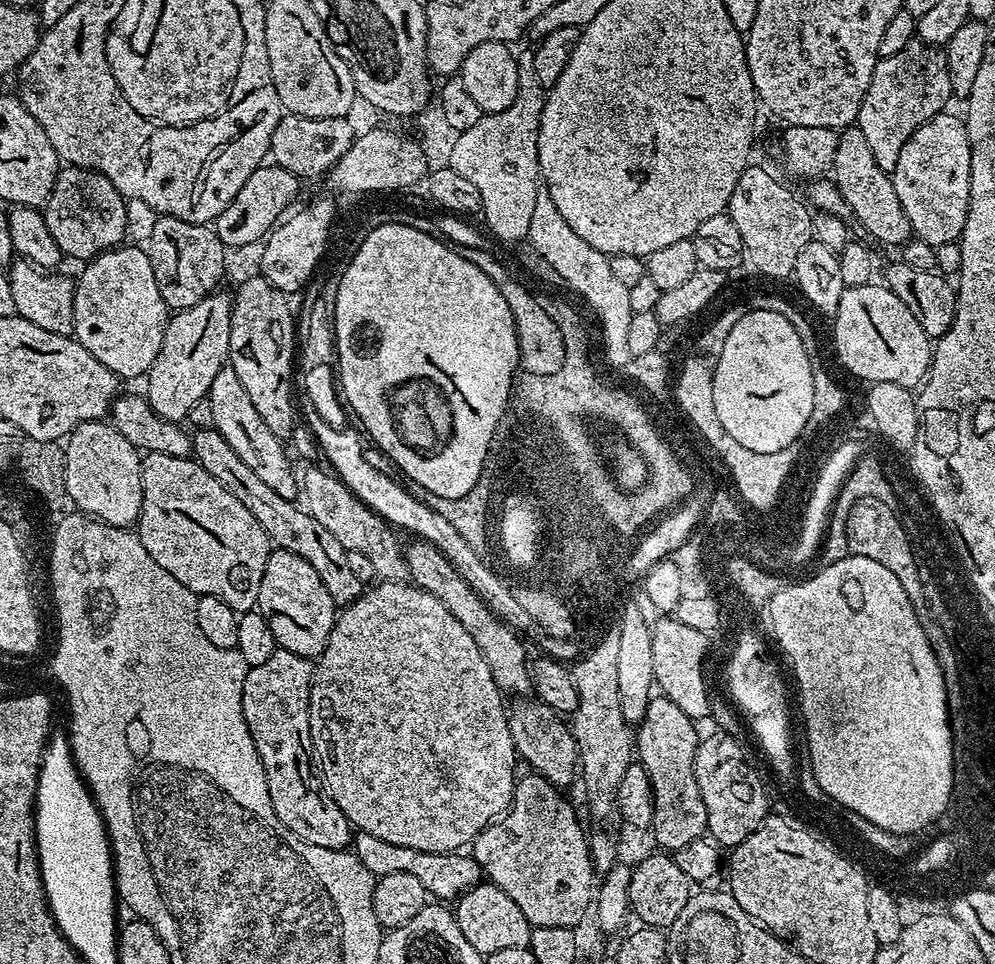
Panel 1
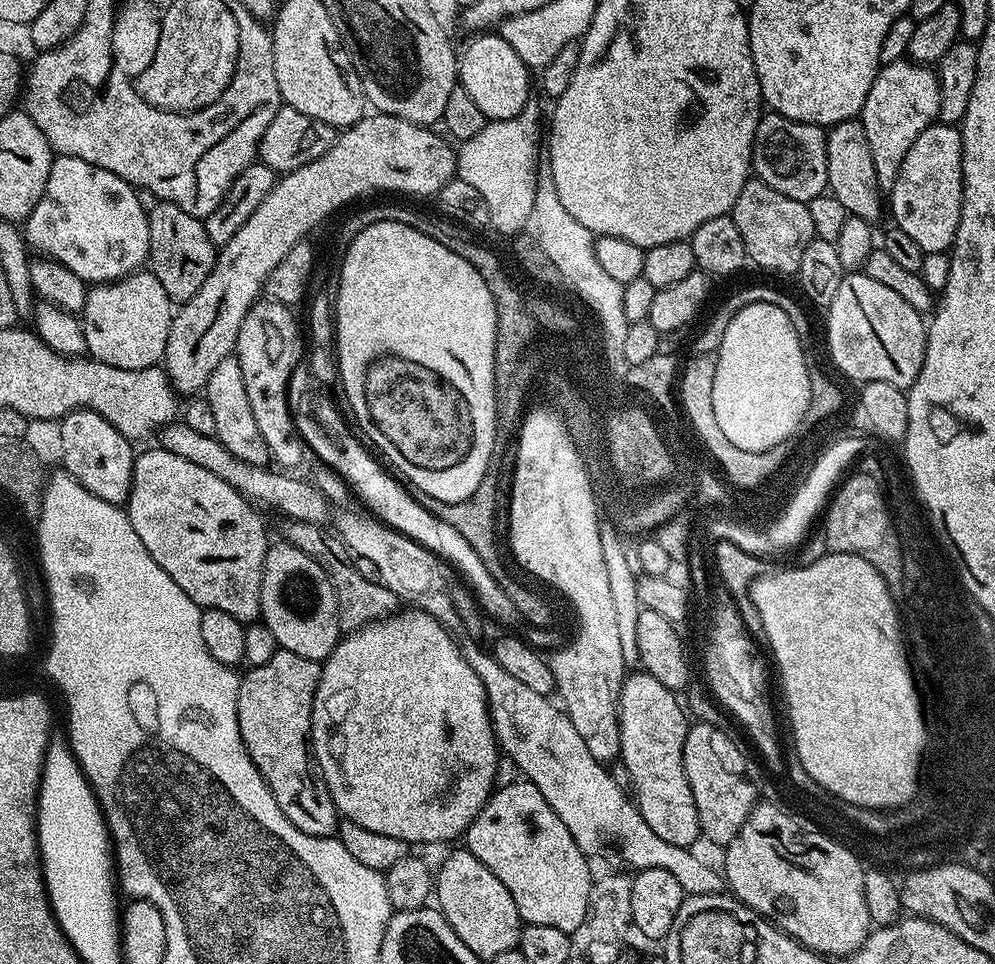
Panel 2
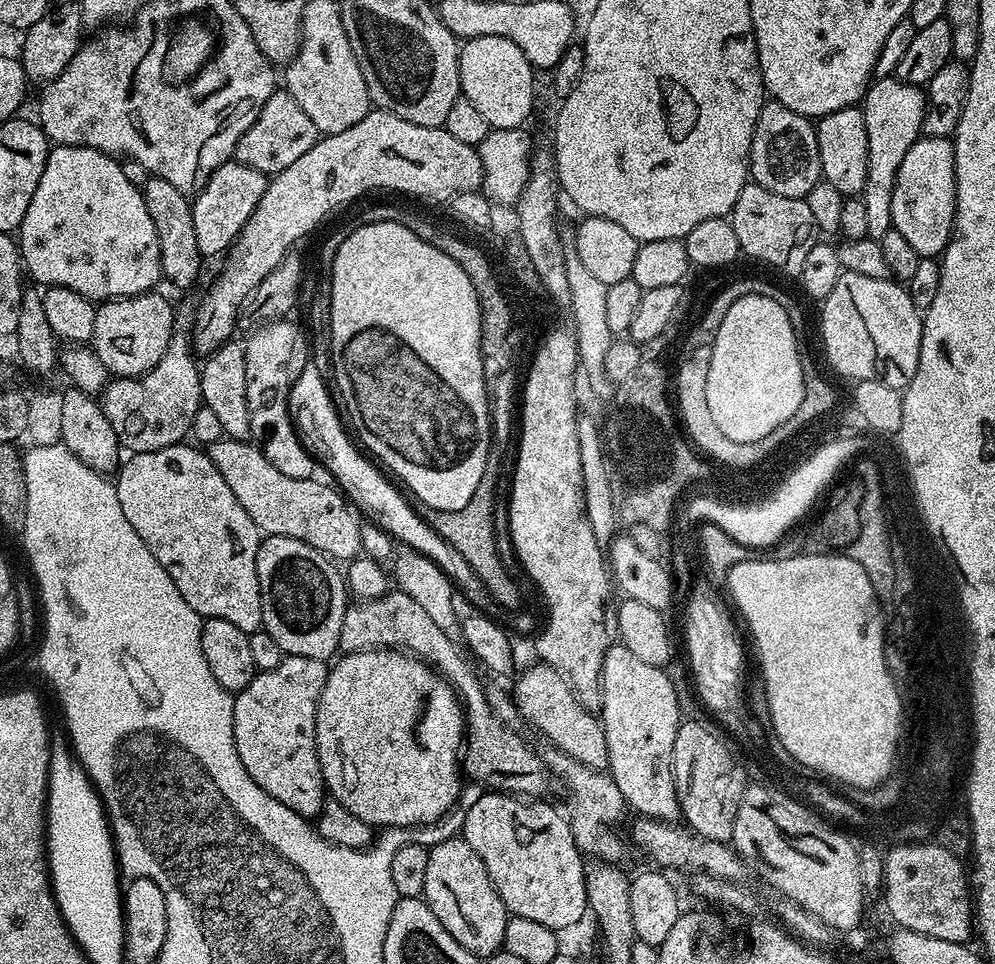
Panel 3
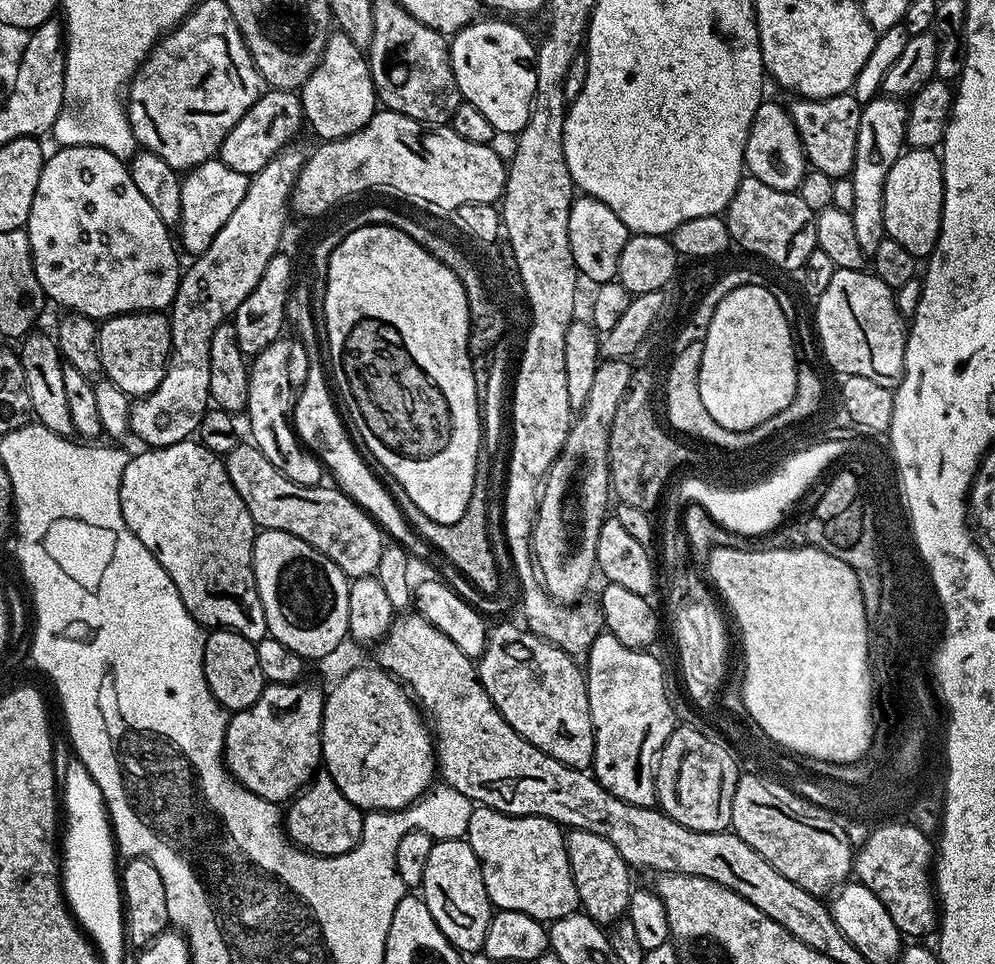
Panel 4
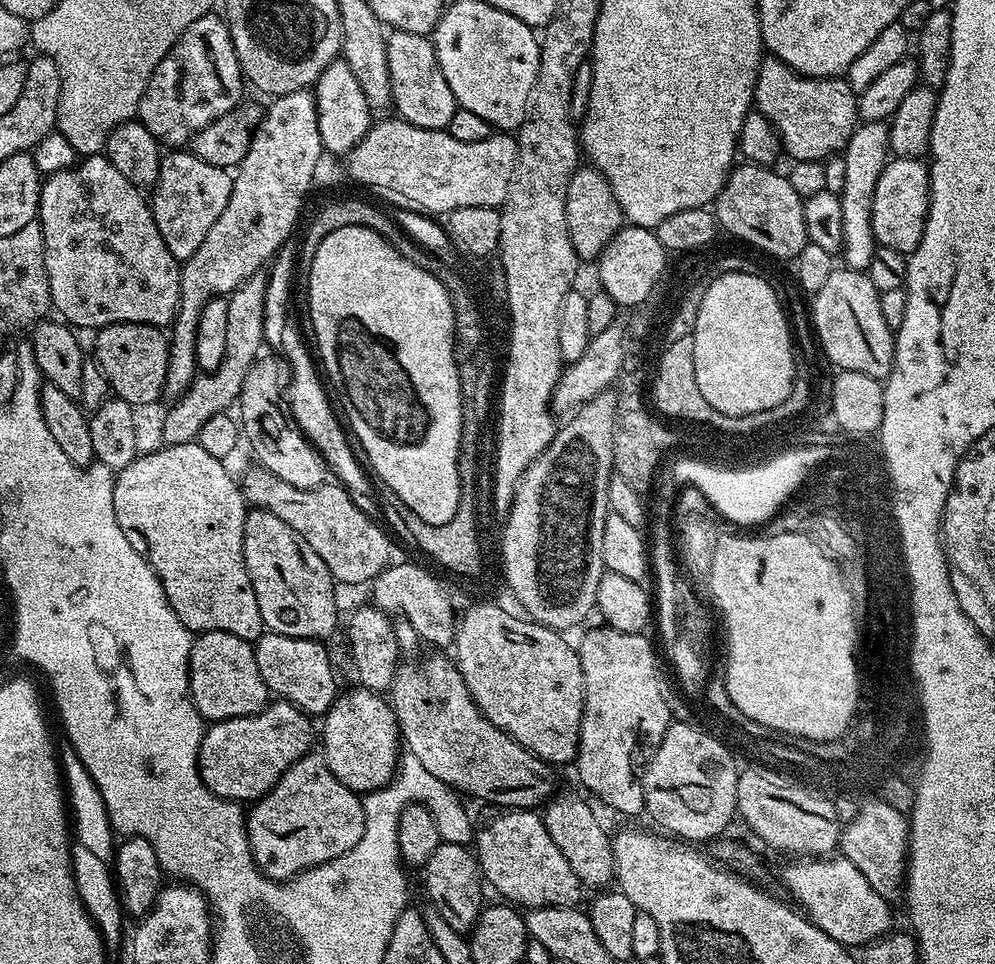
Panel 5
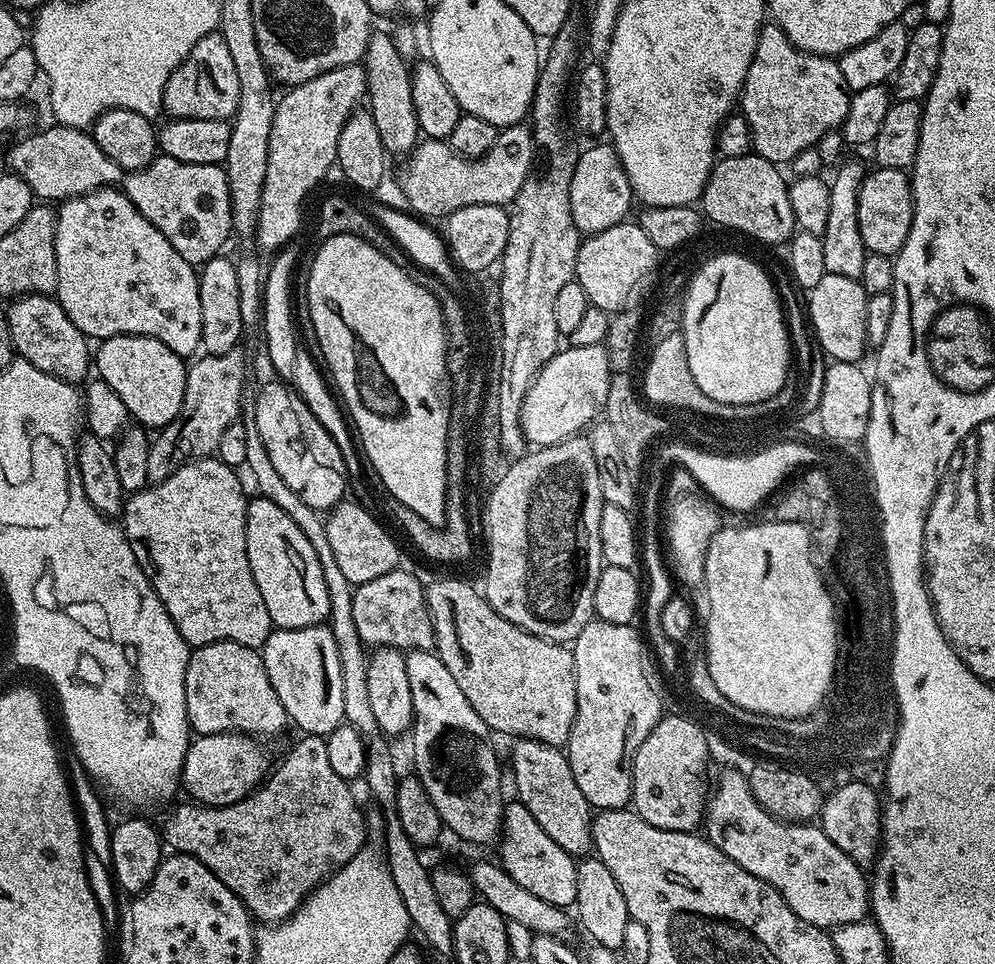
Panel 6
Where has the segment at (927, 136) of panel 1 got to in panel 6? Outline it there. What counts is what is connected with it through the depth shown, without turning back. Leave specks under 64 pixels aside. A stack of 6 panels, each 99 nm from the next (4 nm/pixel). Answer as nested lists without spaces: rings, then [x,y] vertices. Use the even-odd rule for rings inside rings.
[[[877,167],[864,177],[858,194],[858,230],[862,230],[862,242],[873,256],[895,258],[910,234],[910,222],[914,214],[912,205],[912,181],[905,170]]]

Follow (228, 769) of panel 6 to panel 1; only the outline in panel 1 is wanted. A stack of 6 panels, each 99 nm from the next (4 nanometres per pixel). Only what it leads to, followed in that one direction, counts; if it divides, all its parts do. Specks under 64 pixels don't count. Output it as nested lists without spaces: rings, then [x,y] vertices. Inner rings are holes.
[[[277,647],[273,656],[262,662],[262,666],[249,668],[246,682],[242,686],[242,714],[254,738],[258,758],[262,758],[270,802],[282,826],[298,834],[298,838],[302,838],[307,844],[341,851],[351,845],[354,829],[314,767],[308,713],[313,671],[314,664],[309,657]]]

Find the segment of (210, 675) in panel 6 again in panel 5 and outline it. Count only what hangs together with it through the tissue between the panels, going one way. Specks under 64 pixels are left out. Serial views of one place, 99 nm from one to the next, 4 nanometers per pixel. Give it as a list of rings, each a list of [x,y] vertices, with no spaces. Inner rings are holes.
[[[202,632],[195,637],[188,681],[192,701],[208,722],[253,716],[264,711],[270,703],[268,687],[258,672],[255,647],[234,634]]]

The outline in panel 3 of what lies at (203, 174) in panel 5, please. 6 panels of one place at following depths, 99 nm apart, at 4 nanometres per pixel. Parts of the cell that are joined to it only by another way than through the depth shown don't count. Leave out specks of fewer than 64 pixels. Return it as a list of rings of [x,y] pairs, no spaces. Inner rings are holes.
[[[235,162],[223,164],[212,171],[206,186],[195,193],[191,201],[194,235],[201,257],[227,253],[246,226],[250,214],[254,214],[258,202],[262,202],[262,194],[266,194],[268,182],[269,177],[263,172]]]

